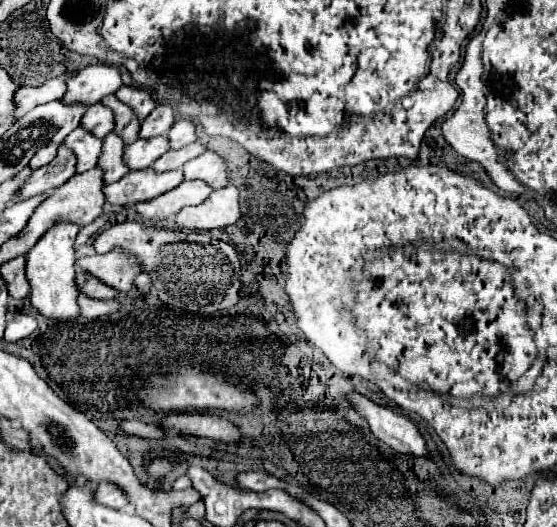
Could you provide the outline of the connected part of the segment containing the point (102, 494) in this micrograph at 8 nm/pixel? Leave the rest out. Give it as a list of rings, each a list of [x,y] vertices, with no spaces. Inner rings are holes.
[[[100,482],[100,486],[97,486],[94,492],[96,492],[96,500],[100,500],[102,504],[108,504],[110,508],[120,510],[120,508],[124,508],[128,504],[128,496],[116,484]]]

